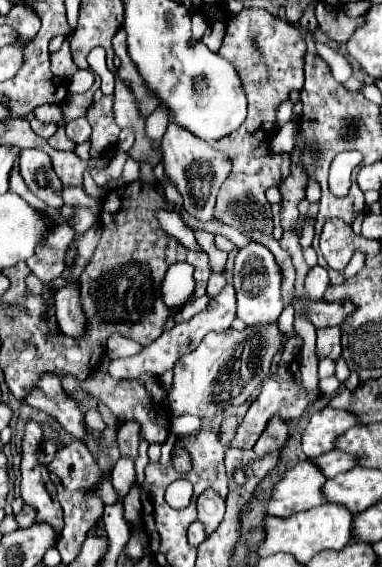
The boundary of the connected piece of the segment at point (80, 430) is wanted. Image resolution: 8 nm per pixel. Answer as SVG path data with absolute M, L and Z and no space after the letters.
M46 376L38 382L38 390L26 398L26 402L58 420L58 424L68 432L72 438L86 442L88 432L84 426L84 414L80 410L80 402L74 398L66 398L66 392L62 390L58 378Z

